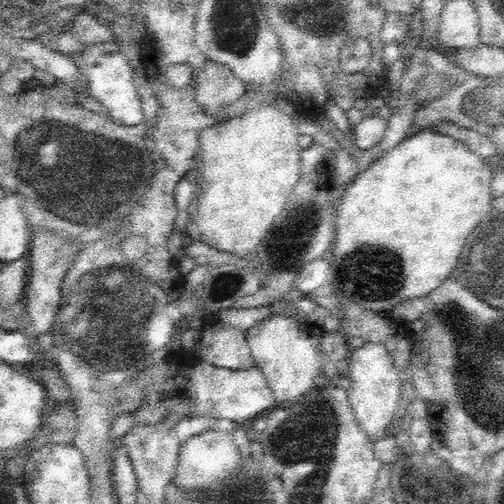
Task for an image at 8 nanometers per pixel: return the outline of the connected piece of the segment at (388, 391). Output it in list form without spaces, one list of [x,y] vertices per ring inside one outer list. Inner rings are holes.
[[[365,343],[352,352],[349,361],[347,374],[350,378],[350,387],[347,389],[349,402],[360,428],[376,442],[381,436],[391,432],[388,424],[392,422],[398,408],[398,400],[402,394],[402,380],[398,370],[394,368],[392,355],[384,344]]]

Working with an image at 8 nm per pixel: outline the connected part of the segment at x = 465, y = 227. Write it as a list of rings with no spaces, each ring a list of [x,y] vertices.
[[[413,130],[400,144],[388,151],[388,154],[378,156],[372,164],[359,171],[346,184],[344,196],[340,198],[340,202],[335,208],[335,241],[333,242],[334,252],[332,252],[334,262],[332,262],[332,266],[342,280],[342,288],[338,290],[338,294],[346,294],[346,298],[356,302],[358,306],[370,308],[374,312],[382,312],[382,310],[392,310],[396,304],[401,304],[404,300],[426,297],[438,289],[438,286],[444,284],[446,279],[452,278],[452,270],[456,268],[460,252],[466,246],[466,238],[480,224],[480,218],[490,212],[490,204],[493,199],[490,188],[494,173],[495,170],[486,166],[482,162],[482,158],[478,158],[478,154],[471,151],[464,143],[434,130]]]

